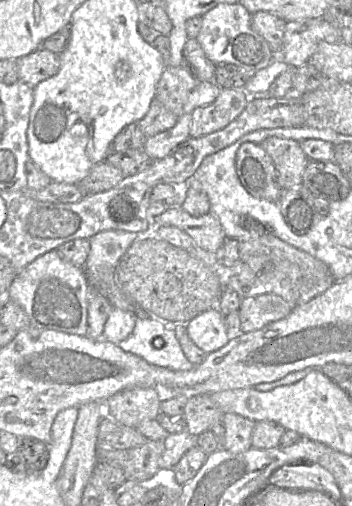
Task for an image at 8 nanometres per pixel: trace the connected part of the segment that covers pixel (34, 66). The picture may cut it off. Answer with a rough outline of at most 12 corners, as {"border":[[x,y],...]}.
{"border":[[38,48],[16,61],[31,87],[54,76],[59,54]]}

